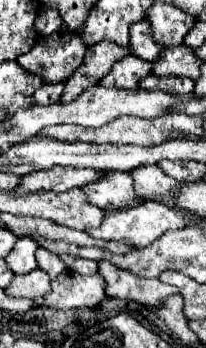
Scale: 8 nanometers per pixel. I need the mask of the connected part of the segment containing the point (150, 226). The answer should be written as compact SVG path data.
M147 200L145 204L141 206L135 206L135 208L129 208L129 210L121 210L121 212L111 212L105 216L103 224L99 228L93 228L93 230L87 230L93 238L101 238L101 240L125 240L137 248L145 248L149 244L153 244L161 234L165 234L167 230L173 230L173 228L185 228L189 224L189 216L187 212L179 212L175 208L167 208L159 202L153 202L153 200Z

